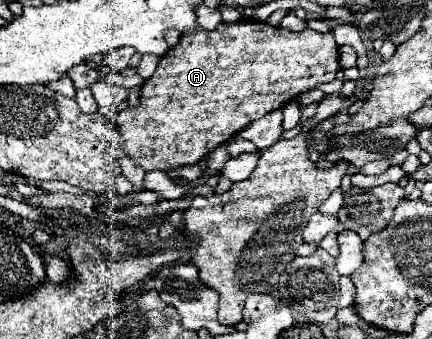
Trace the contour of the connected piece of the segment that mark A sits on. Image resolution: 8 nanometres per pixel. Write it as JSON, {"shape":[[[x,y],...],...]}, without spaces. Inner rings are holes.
{"shape":[[[257,20],[221,22],[211,32],[203,28],[191,30],[191,34],[181,34],[179,44],[167,50],[159,60],[155,74],[141,88],[141,102],[135,108],[119,112],[117,126],[121,132],[121,148],[145,172],[161,170],[171,174],[185,164],[197,164],[219,144],[241,132],[253,120],[263,118],[267,112],[283,108],[299,94],[309,92],[323,82],[333,82],[339,68],[333,32],[315,32],[311,28],[291,32]]]}

